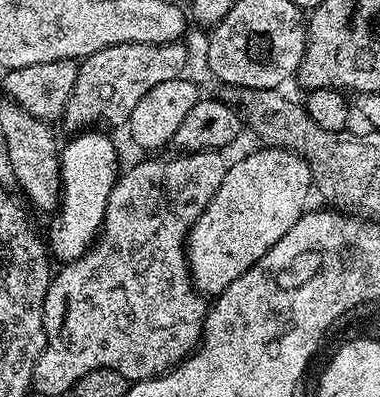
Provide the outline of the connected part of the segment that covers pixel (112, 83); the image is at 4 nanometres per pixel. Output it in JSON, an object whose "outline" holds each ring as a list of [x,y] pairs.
{"outline":[[[171,41],[165,45],[147,45],[146,43],[122,43],[111,45],[94,55],[83,58],[78,65],[78,79],[74,79],[74,91],[64,108],[62,125],[71,131],[84,131],[96,127],[99,121],[109,121],[112,125],[123,126],[129,115],[138,107],[138,99],[150,91],[150,87],[158,87],[158,83],[166,83],[170,79],[181,76],[188,65],[188,49],[184,43]]]}

